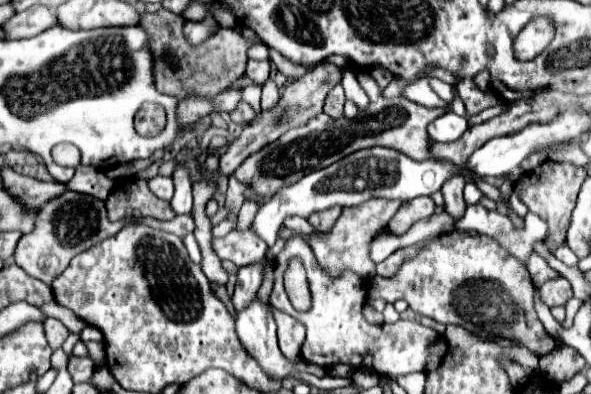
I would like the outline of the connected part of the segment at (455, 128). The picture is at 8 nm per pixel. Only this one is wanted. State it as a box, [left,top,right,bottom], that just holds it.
[428,111,468,143]

